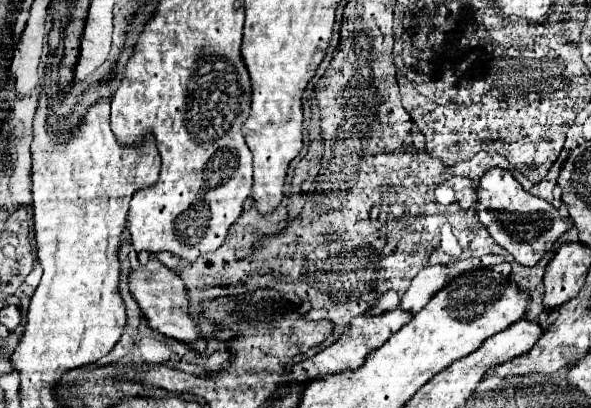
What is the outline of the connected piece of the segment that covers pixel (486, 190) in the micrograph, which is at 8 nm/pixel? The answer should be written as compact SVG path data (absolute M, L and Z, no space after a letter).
M494 167L490 169L476 189L478 203L478 219L488 229L490 237L504 247L520 265L532 267L536 265L550 249L552 245L568 231L568 223L560 217L560 213L544 199L530 195L522 189L522 185L512 177L510 171Z

